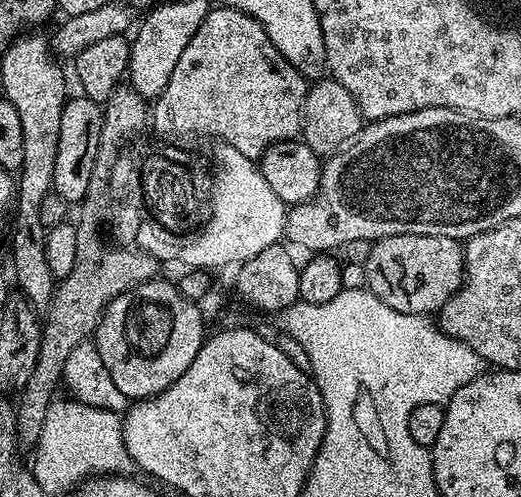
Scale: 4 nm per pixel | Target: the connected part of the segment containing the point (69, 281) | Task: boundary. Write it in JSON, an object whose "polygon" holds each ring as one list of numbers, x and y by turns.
{"polygon":[[86,212,76,220,76,263,68,278,57,281,50,307,41,321,42,341,36,370,32,370,32,378,28,378,26,387,20,393,22,401,16,404,18,443,23,449,33,449,40,438,44,416,56,396,54,391,58,384,60,388,63,383,68,354,72,354,72,350,79,348,87,338,93,337,104,310,117,296,159,275,158,264,150,257,153,255,137,251,109,244,98,229,96,213]]}

